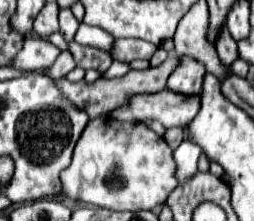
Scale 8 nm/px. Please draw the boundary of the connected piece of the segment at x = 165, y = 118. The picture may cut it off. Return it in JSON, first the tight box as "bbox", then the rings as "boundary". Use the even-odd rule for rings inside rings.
{"bbox":[110,89,200,127],"boundary":[[[170,89],[152,95],[134,95],[128,105],[114,109],[110,115],[118,121],[156,119],[164,127],[186,127],[200,111],[200,95],[178,95]]]}

